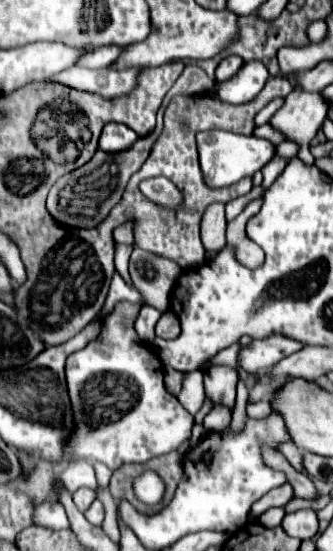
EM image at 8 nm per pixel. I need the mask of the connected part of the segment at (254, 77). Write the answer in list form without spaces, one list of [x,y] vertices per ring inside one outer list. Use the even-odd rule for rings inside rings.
[[[250,61],[242,65],[234,81],[226,81],[226,85],[216,85],[214,97],[224,103],[232,103],[232,105],[248,103],[262,91],[268,79],[270,79],[268,69],[260,61],[256,63]]]

